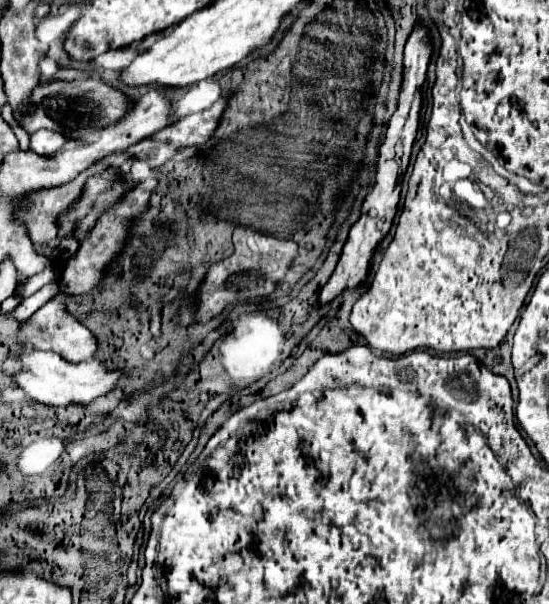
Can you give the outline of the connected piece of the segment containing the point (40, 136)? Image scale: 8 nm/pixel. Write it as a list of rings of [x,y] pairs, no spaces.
[[[37,130],[29,138],[29,148],[33,148],[33,152],[37,152],[37,154],[53,154],[53,152],[57,152],[65,144],[65,140],[67,138],[59,136],[57,132]]]

